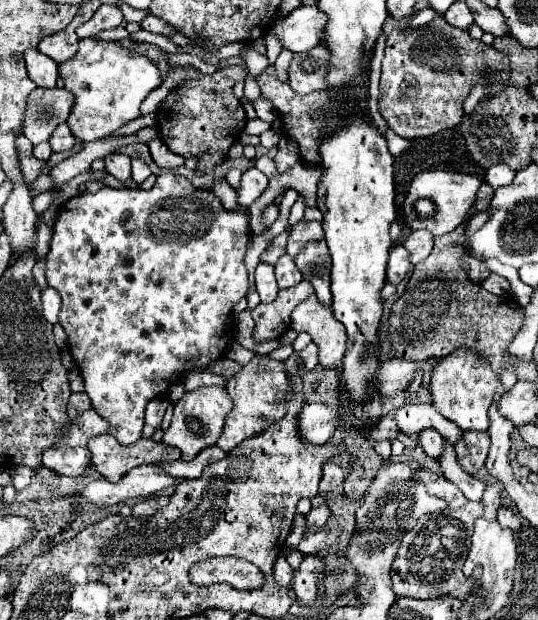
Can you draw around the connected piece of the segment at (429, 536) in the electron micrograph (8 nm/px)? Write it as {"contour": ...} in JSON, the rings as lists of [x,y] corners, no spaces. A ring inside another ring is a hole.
{"contour":[[[420,469],[416,473],[416,479],[424,483],[432,495],[446,499],[448,507],[438,515],[420,517],[416,527],[404,535],[402,549],[394,559],[392,589],[398,597],[412,597],[412,599],[436,599],[442,595],[464,599],[474,585],[474,579],[468,579],[462,573],[462,565],[468,557],[470,533],[474,529],[474,521],[478,517],[496,519],[496,511],[500,507],[500,493],[494,485],[486,485],[482,501],[474,503],[474,501],[468,501],[454,483],[430,471]]]}

